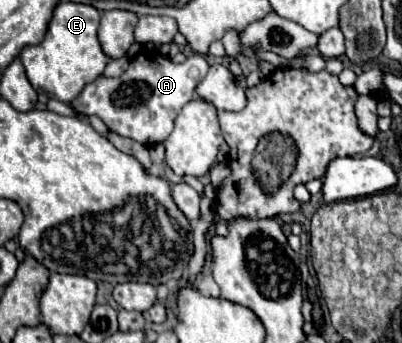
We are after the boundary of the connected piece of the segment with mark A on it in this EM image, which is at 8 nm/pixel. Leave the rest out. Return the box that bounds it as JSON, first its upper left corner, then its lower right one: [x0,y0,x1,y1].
[73,53,209,147]

